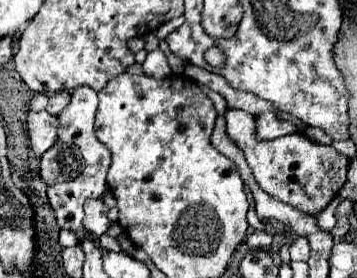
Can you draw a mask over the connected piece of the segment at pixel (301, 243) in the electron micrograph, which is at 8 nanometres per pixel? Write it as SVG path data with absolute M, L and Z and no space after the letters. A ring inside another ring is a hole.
M298 237L292 245L290 245L290 257L292 261L308 261L310 255L310 245L306 237Z

